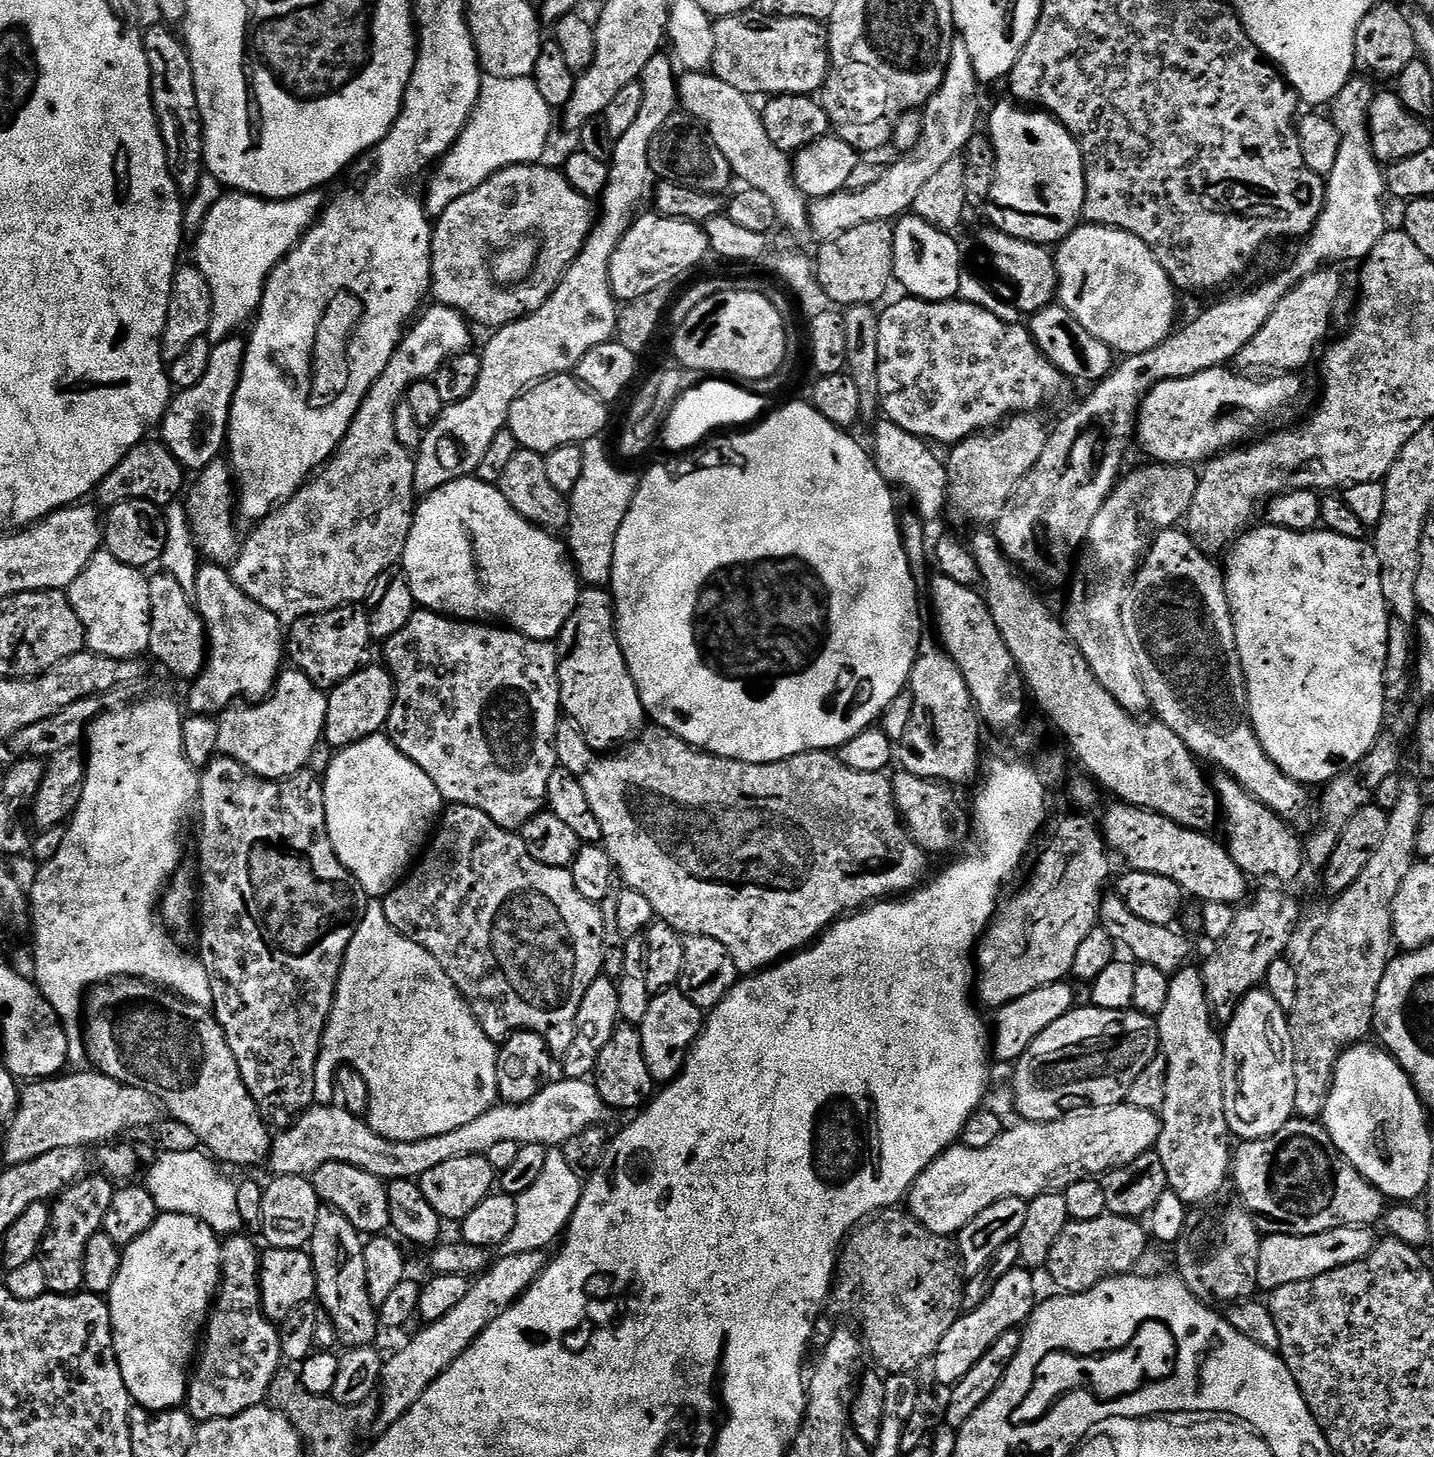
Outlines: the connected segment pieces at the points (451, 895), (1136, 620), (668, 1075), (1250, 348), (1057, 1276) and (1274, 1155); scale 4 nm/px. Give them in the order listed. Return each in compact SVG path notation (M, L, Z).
M454 804L445 807L427 845L426 851L419 857L418 863L409 871L408 875L383 897L382 907L386 914L386 922L394 926L408 940L422 946L446 970L446 974L454 982L454 986L463 996L468 1008L476 1016L482 1031L491 1040L503 1042L514 1032L533 1032L538 1034L550 1046L554 1054L563 1054L570 1050L576 1033L576 1019L578 1010L582 1006L582 998L586 998L586 990L602 973L604 969L604 916L601 905L590 902L578 894L574 886L574 878L567 868L542 866L530 854L524 845L523 835L515 831L498 826L485 812L471 808L465 804Z
M1187 531L1157 532L1132 577L1132 583L1128 585L1122 626L1126 626L1126 638L1130 638L1134 662L1138 662L1138 674L1146 686L1148 703L1155 719L1174 730L1193 756L1217 764L1220 767L1217 769L1234 777L1251 796L1258 798L1258 802L1279 816L1292 818L1295 812L1303 810L1308 800L1304 793L1307 791L1280 771L1266 755L1252 729L1246 715L1244 671L1236 649L1236 628L1232 624L1232 612L1228 609L1228 597L1218 576L1216 580L1215 570L1208 565L1211 563L1201 556Z
M665 990L651 997L646 1016L638 1027L642 1038L642 1054L657 1085L668 1084L680 1075L685 1062L688 1061L692 1045L704 1031L705 1019L702 1009L694 1006L694 1002L690 1002L690 998L686 998L686 994L682 994L679 990Z
M1325 266L1318 272L1311 272L1309 276L1298 279L1296 285L1292 284L1282 302L1278 302L1274 314L1270 314L1270 322L1266 322L1266 326L1262 326L1262 330L1258 330L1258 334L1254 334L1252 341L1240 351L1239 367L1256 374L1296 374L1301 371L1299 368L1306 367L1316 347L1318 352L1329 339L1332 315L1336 312L1336 303L1344 288L1336 272L1339 271Z
M1111 1214L1093 1220L1072 1220L1064 1227L1062 1234L1058 1234L1058 1242L1050 1246L1046 1273L1064 1294L1085 1292L1098 1286L1098 1282L1109 1280L1111 1276L1135 1273L1150 1245L1149 1233L1138 1225L1136 1220Z
M1293 1118L1278 1134L1239 1146L1234 1152L1234 1184L1236 1180L1243 1207L1273 1220L1289 1236L1322 1234L1351 1224L1372 1226L1385 1215L1385 1196L1350 1161L1338 1158L1327 1128L1315 1119Z

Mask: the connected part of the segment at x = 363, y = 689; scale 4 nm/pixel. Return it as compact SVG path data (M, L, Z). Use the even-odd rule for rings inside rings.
M376 667L364 668L327 693L326 726L322 737L327 747L333 750L349 748L351 744L385 731L392 703L396 701L396 683L392 681L387 667Z

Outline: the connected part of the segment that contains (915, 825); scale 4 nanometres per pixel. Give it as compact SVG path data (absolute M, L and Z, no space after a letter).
M900 770L897 776L891 777L892 793L896 809L900 812L900 819L904 821L905 828L911 834L912 840L919 848L929 854L935 852L948 852L964 835L969 835L970 820L960 809L956 796L949 785L938 780L918 778L914 774Z

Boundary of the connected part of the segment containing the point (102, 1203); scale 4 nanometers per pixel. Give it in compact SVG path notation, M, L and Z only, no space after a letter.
M91 1176L81 1178L65 1188L51 1205L50 1226L40 1244L38 1258L42 1262L42 1270L46 1270L48 1291L54 1296L75 1296L84 1288L86 1246L90 1238L101 1235L106 1210L110 1210L110 1202L116 1193L113 1181L107 1176Z

